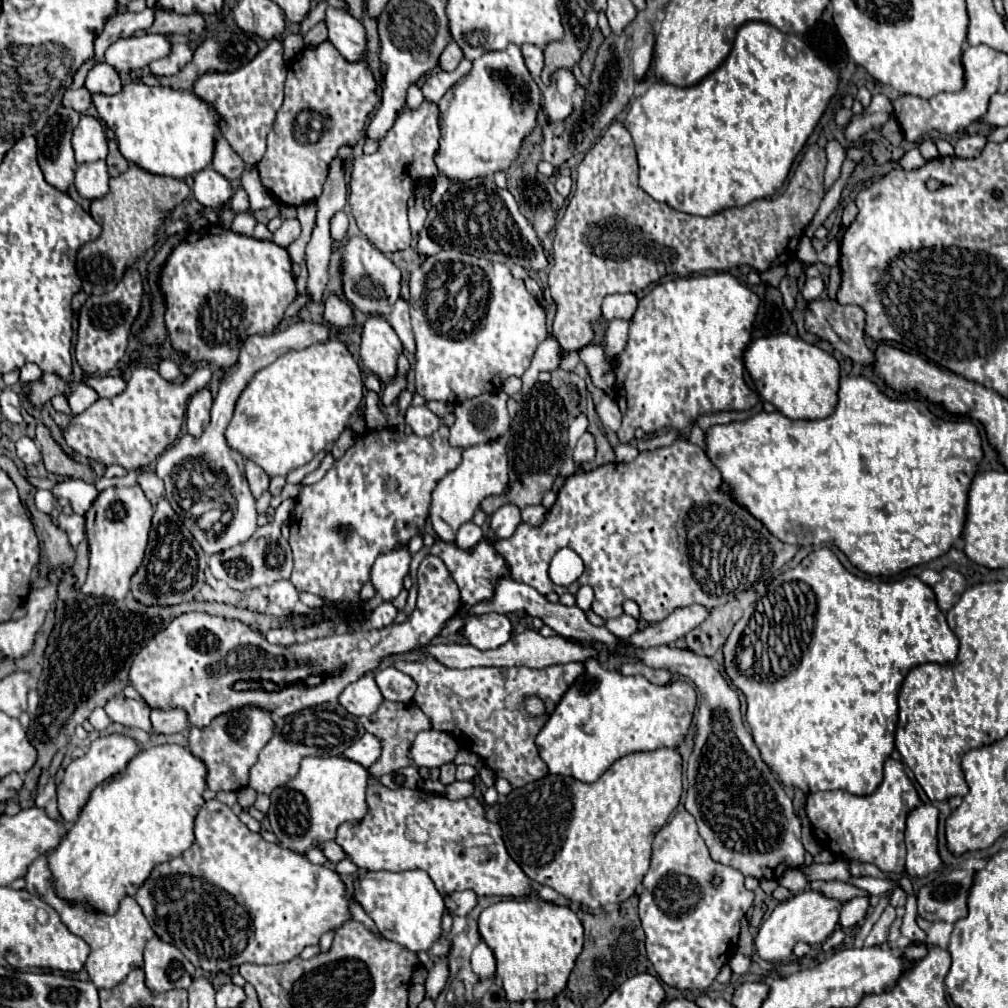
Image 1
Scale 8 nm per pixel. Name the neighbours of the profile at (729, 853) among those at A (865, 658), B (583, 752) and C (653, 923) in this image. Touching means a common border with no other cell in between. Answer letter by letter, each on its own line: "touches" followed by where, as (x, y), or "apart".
A: touches (760, 754)
B: touches (693, 686)
C: touches (708, 848)

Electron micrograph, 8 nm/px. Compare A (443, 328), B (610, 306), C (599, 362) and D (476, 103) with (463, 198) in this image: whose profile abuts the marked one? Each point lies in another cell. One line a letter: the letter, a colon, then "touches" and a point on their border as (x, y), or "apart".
A: touches (467, 253)
B: apart
C: apart
D: touches (473, 178)

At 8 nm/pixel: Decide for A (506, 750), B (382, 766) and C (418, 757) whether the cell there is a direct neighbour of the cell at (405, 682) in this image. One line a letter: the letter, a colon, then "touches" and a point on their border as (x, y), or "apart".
A: touches (410, 677)
B: touches (397, 701)
C: apart

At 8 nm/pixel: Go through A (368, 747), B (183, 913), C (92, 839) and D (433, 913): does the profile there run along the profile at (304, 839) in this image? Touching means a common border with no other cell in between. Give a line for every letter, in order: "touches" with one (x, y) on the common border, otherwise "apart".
A: touches (356, 762)
B: touches (290, 849)
C: apart
D: apart

